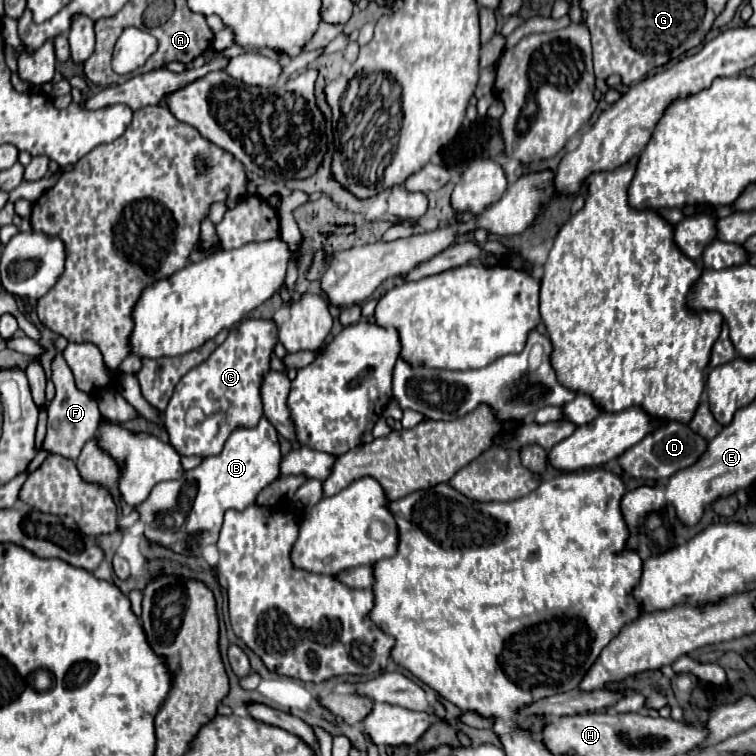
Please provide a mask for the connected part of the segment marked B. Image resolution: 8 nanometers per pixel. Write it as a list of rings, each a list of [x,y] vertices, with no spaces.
[[[263,417],[255,429],[235,429],[229,435],[229,441],[225,441],[225,449],[215,455],[215,457],[205,457],[195,469],[183,471],[179,479],[173,481],[163,481],[157,483],[149,497],[135,507],[139,513],[139,521],[145,527],[145,539],[153,545],[169,547],[179,555],[193,555],[199,557],[201,551],[207,545],[217,543],[219,529],[223,525],[223,515],[227,509],[237,509],[243,511],[245,507],[255,503],[255,497],[259,495],[261,489],[265,489],[269,483],[273,483],[279,477],[279,461],[281,461],[281,451],[279,451],[279,439],[275,427]]]

